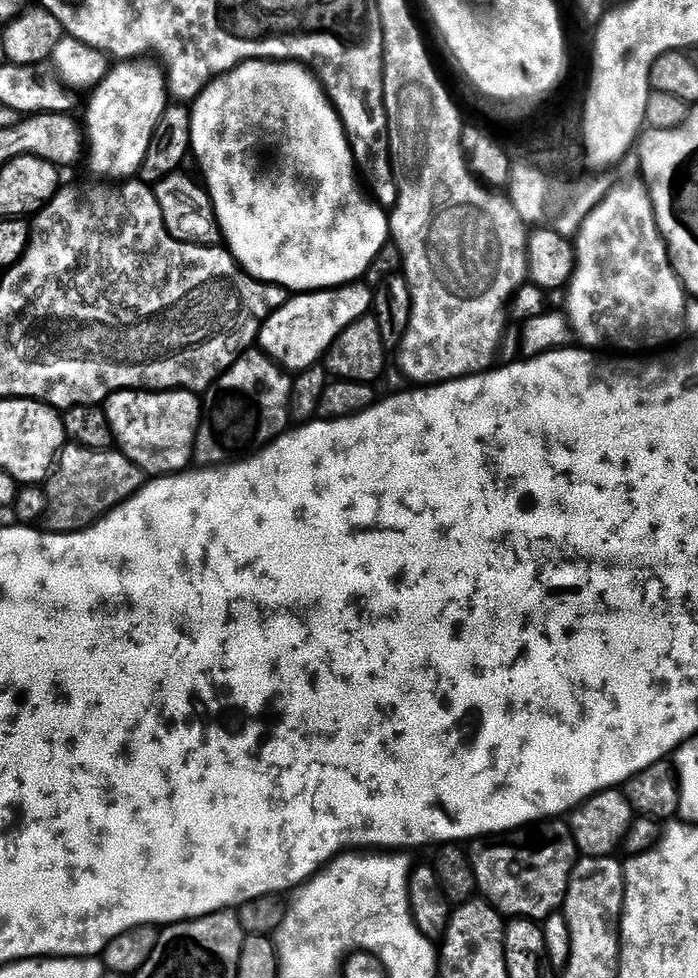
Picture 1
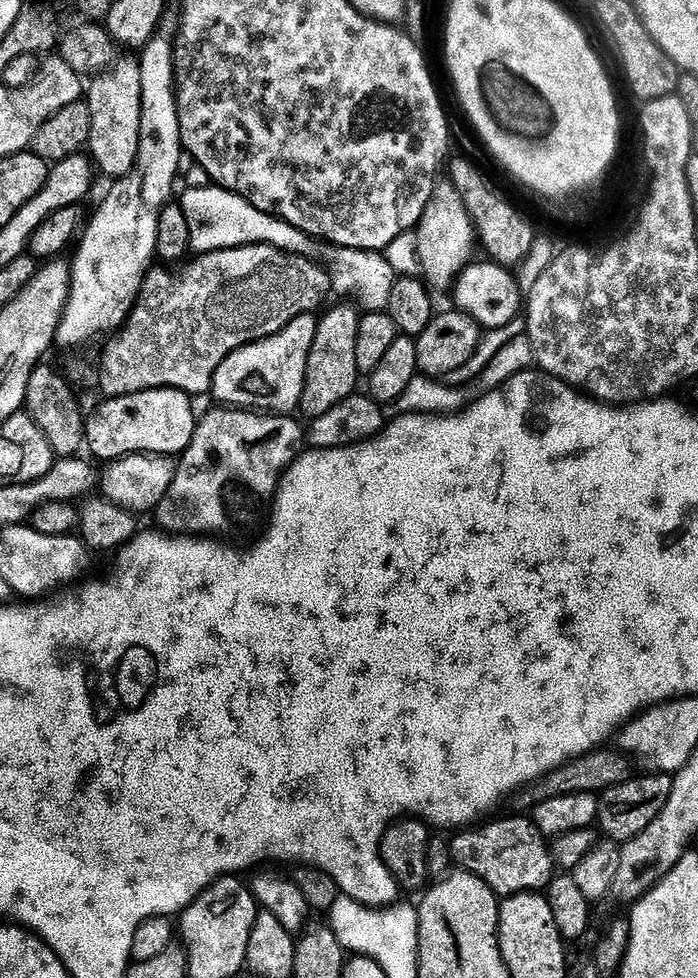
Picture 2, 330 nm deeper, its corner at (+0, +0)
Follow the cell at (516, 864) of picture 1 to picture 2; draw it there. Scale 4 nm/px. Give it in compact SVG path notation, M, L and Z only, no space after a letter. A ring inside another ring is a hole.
M511 814L505 820L496 820L485 828L473 827L471 830L460 830L451 837L452 858L457 869L473 872L486 886L496 892L497 897L513 896L519 892L540 892L547 889L554 875L554 852L550 847L549 837L542 835L538 826L524 814Z

